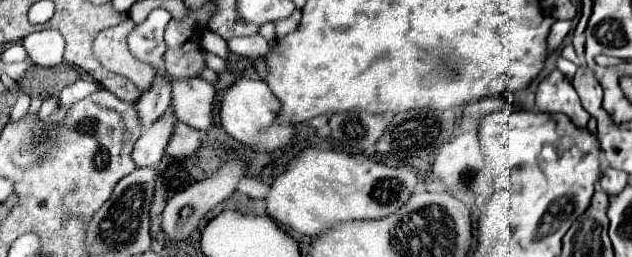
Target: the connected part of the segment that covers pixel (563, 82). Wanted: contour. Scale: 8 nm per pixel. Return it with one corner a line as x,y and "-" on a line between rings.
553,71
539,83
535,103
541,111
565,113
577,125
587,125
591,117
583,109
573,83
561,71

